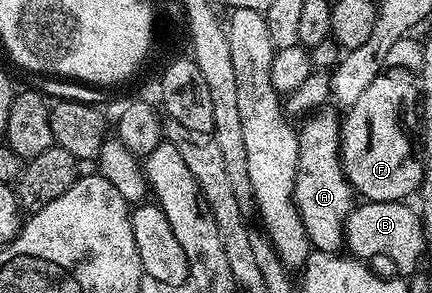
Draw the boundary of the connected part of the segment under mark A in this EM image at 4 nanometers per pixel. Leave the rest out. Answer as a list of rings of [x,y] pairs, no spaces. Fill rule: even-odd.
[[[321,107],[308,114],[301,123],[297,135],[299,163],[293,204],[303,219],[310,246],[319,253],[337,253],[345,239],[345,221],[355,208],[355,194],[341,166],[342,118],[336,117],[329,107]]]

